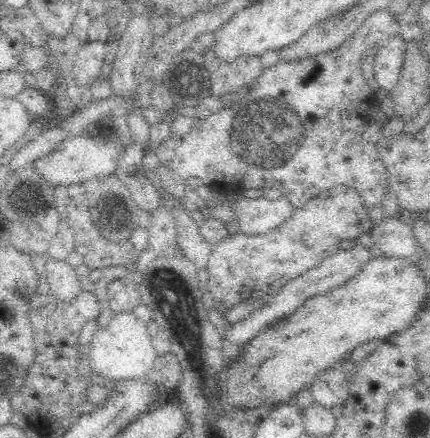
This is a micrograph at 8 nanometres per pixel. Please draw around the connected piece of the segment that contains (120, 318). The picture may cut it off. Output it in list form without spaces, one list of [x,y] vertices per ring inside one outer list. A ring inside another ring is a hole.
[[[134,310],[122,311],[113,315],[112,320],[106,324],[106,328],[100,328],[93,332],[89,343],[88,358],[94,372],[98,372],[106,380],[118,381],[142,381],[154,366],[158,356],[172,354],[168,341],[166,348],[156,350],[156,346],[150,342],[147,332],[148,325],[134,317]]]

